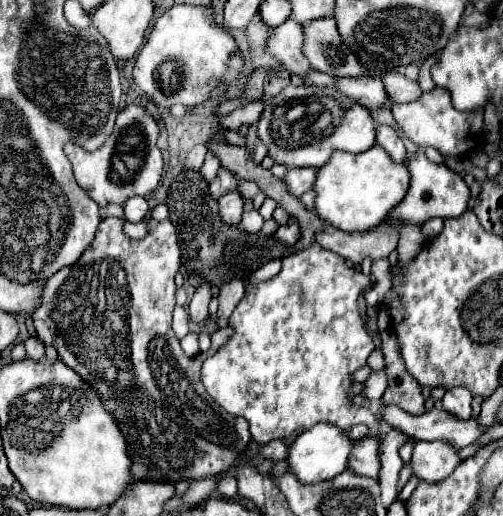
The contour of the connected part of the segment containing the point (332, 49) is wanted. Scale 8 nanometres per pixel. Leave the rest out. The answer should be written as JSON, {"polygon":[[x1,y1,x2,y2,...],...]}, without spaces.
{"polygon":[[315,19,307,23,303,31,303,53,317,71,335,77,361,77,367,73,361,69,361,63,357,63,357,55,341,43,335,19]]}

